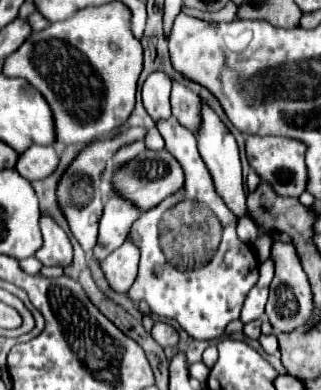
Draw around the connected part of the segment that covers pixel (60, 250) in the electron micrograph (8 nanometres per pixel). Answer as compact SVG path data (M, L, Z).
M41 213L39 223L41 223L41 233L43 233L43 247L35 253L35 257L43 265L67 267L71 263L71 259L73 259L73 247L71 247L69 235L47 213Z

